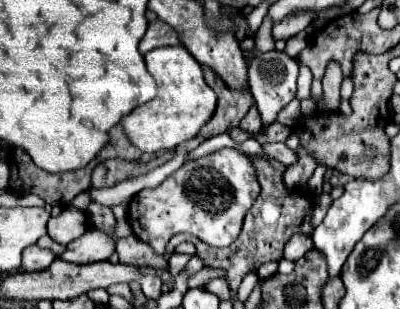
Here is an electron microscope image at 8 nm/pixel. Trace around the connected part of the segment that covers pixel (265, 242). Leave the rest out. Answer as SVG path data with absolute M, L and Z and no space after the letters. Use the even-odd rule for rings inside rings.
M250 155L250 159L254 163L256 177L258 177L258 183L262 187L262 193L256 199L256 203L252 205L252 209L246 213L242 233L238 235L238 239L230 247L224 247L224 249L210 247L204 241L200 241L198 237L188 235L188 233L178 233L176 237L170 239L170 245L178 245L182 241L192 241L198 249L198 255L204 259L204 265L226 269L226 281L228 281L232 291L238 289L238 285L240 285L240 281L246 273L256 271L260 265L264 265L268 261L280 261L284 245L294 233L312 235L312 231L314 231L314 227L310 223L312 221L312 211L314 211L312 193L308 193L308 191L304 193L302 189L288 189L284 185L282 171L274 169L270 165L270 161L266 161L264 157Z

